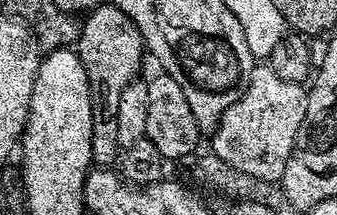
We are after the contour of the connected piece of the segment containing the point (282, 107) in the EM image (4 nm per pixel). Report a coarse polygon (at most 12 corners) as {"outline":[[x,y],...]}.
{"outline":[[256,64],[210,152],[278,182],[308,90]]}

